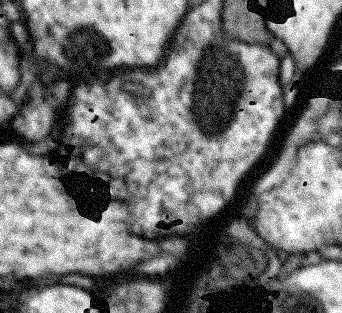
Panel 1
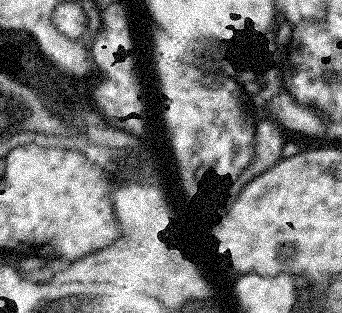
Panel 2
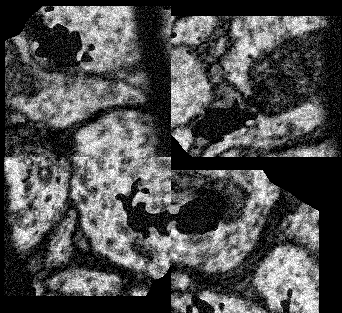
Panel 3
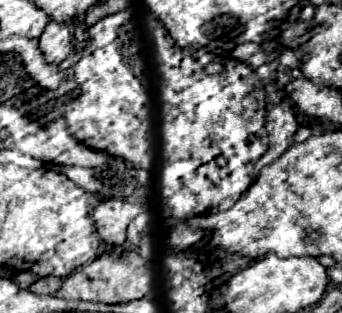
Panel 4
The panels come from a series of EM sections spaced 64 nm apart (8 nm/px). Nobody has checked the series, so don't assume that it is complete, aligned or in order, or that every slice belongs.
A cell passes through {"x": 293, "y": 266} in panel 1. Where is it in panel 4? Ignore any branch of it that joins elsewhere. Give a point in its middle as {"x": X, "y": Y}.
{"x": 47, "y": 286}

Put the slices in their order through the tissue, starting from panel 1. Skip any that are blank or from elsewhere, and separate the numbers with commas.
1, 3, 4, 2

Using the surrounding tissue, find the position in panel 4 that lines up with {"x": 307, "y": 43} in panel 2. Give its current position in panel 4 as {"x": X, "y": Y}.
{"x": 328, "y": 22}

